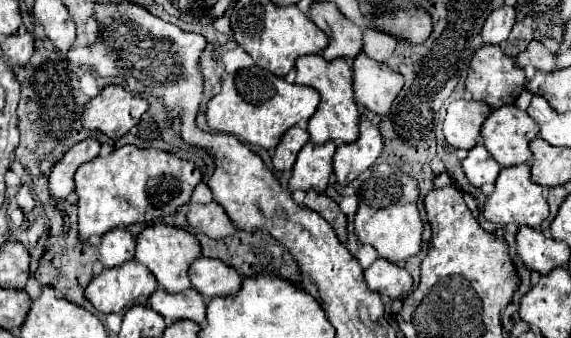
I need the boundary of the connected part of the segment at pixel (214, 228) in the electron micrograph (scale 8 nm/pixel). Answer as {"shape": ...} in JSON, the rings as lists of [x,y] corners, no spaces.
{"shape":[[[206,203],[206,205],[188,205],[188,225],[196,231],[202,231],[204,235],[212,239],[222,239],[226,235],[232,235],[236,227],[232,225],[230,217],[218,203]]]}

